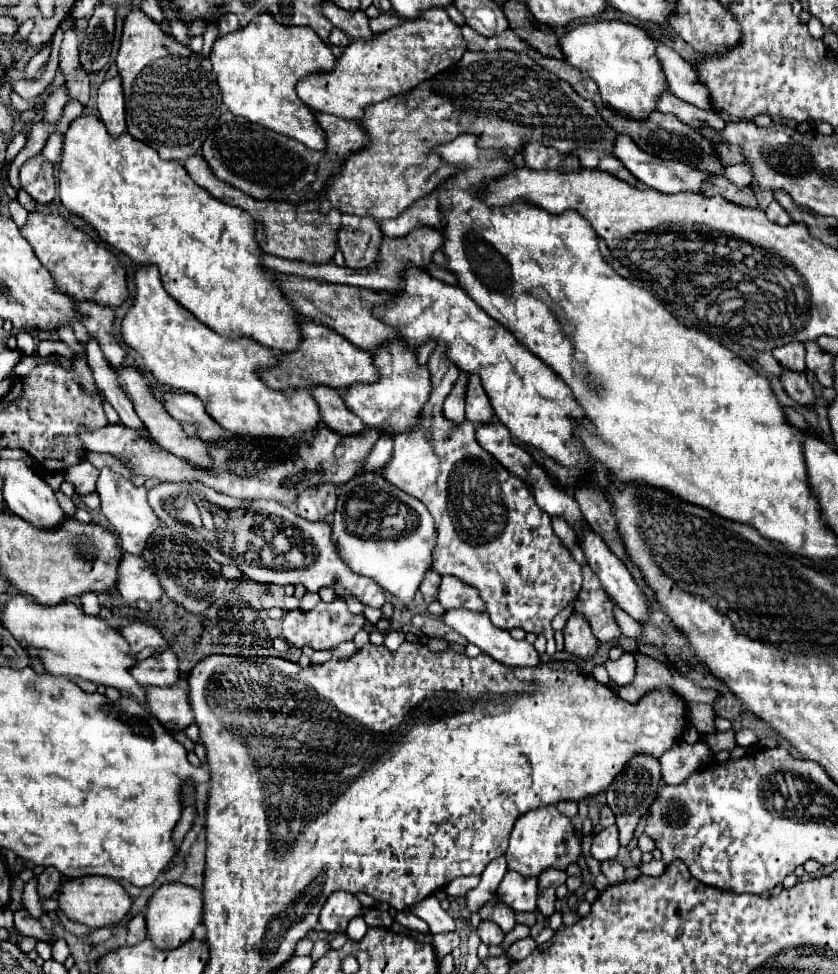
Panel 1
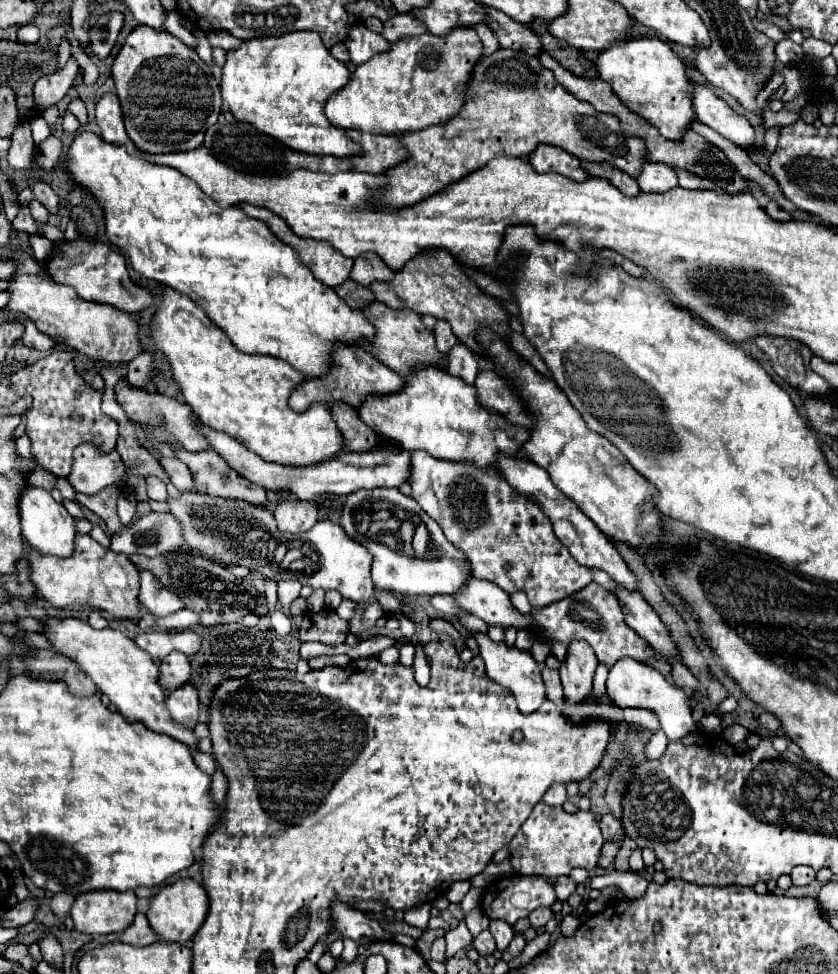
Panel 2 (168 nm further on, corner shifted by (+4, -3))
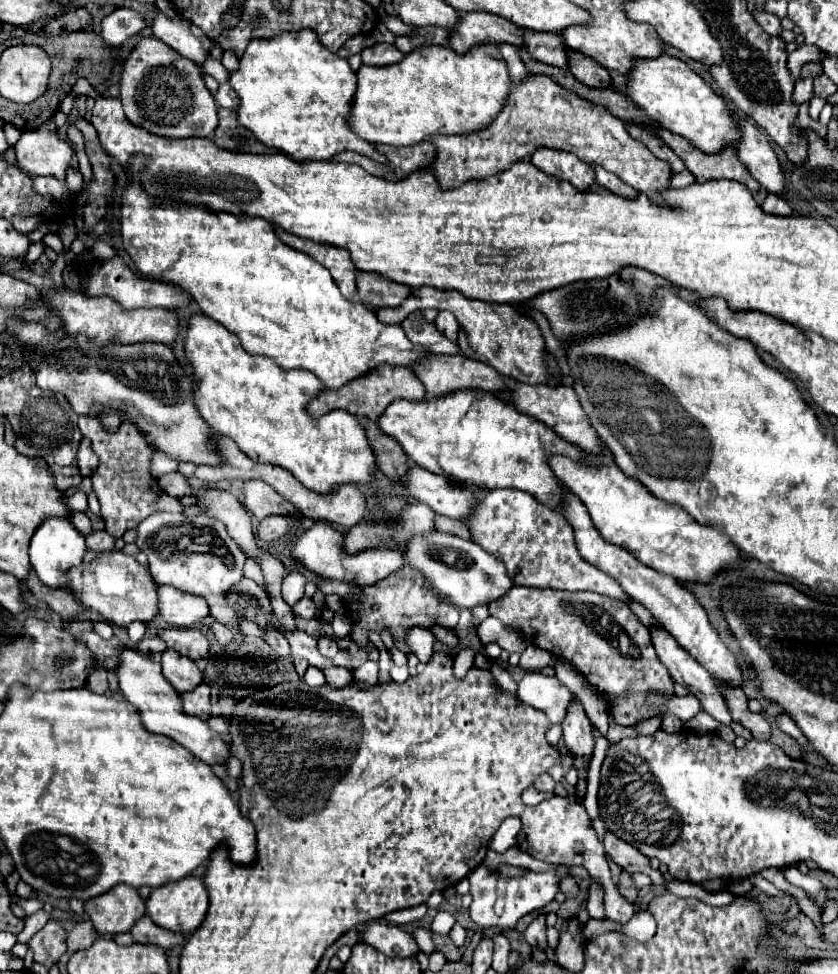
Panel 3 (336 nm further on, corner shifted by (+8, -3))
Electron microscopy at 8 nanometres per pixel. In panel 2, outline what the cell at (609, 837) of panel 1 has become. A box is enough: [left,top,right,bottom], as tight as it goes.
[509,801,603,879]

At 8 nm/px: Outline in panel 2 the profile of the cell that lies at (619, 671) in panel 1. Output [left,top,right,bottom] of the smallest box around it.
[607,659,695,741]

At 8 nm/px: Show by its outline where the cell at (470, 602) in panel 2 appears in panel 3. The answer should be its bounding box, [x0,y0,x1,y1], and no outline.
[489,585,673,727]

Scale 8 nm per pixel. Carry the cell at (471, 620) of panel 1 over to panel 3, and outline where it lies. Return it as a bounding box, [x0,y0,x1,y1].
[517,673,573,725]

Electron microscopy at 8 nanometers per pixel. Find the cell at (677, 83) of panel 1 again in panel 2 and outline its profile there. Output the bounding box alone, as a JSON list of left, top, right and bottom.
[693,83,755,149]

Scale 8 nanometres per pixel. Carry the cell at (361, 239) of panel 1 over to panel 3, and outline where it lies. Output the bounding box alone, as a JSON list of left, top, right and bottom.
[357,271,411,311]

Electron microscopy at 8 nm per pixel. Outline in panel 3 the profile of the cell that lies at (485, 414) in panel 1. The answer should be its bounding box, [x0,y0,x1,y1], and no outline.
[509,383,603,455]

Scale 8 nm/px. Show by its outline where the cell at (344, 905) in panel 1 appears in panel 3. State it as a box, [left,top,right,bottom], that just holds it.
[361,921,421,957]

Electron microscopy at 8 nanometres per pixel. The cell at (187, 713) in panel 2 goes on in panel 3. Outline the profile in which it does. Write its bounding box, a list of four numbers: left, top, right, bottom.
[181,683,209,717]

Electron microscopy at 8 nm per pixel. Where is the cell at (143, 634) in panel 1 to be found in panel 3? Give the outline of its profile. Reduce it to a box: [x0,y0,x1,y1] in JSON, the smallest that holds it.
[159,628,210,660]

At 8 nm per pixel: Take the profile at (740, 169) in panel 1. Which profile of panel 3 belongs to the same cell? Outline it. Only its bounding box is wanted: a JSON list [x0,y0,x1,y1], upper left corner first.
[795,79,813,105]

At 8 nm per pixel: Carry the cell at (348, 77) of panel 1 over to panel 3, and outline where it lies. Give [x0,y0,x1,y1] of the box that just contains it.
[349,45,511,145]

